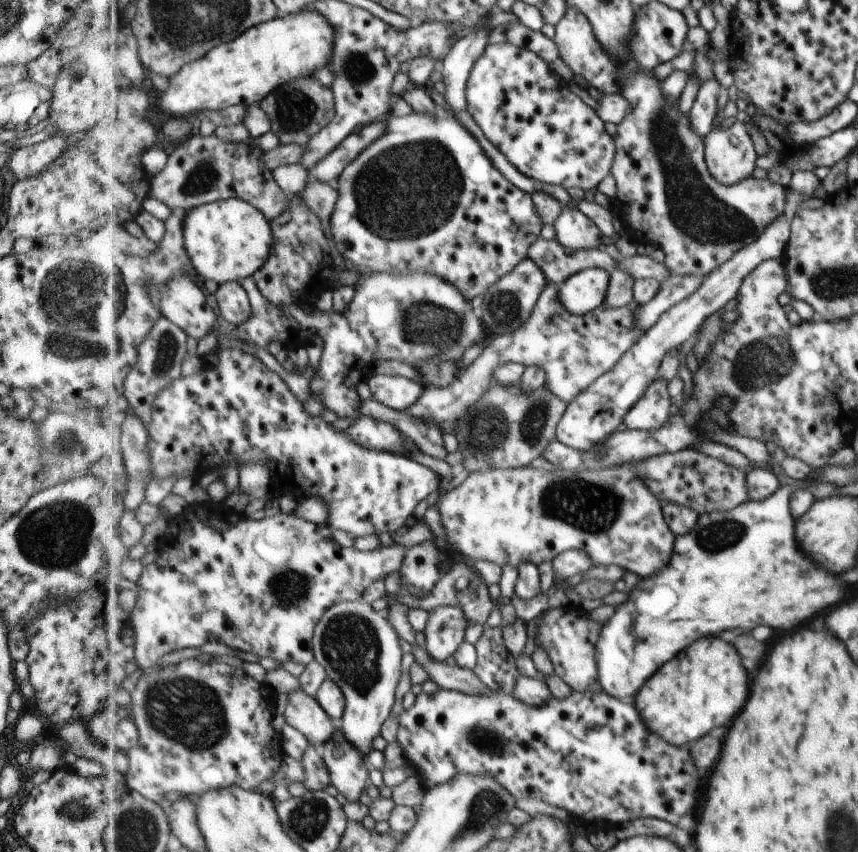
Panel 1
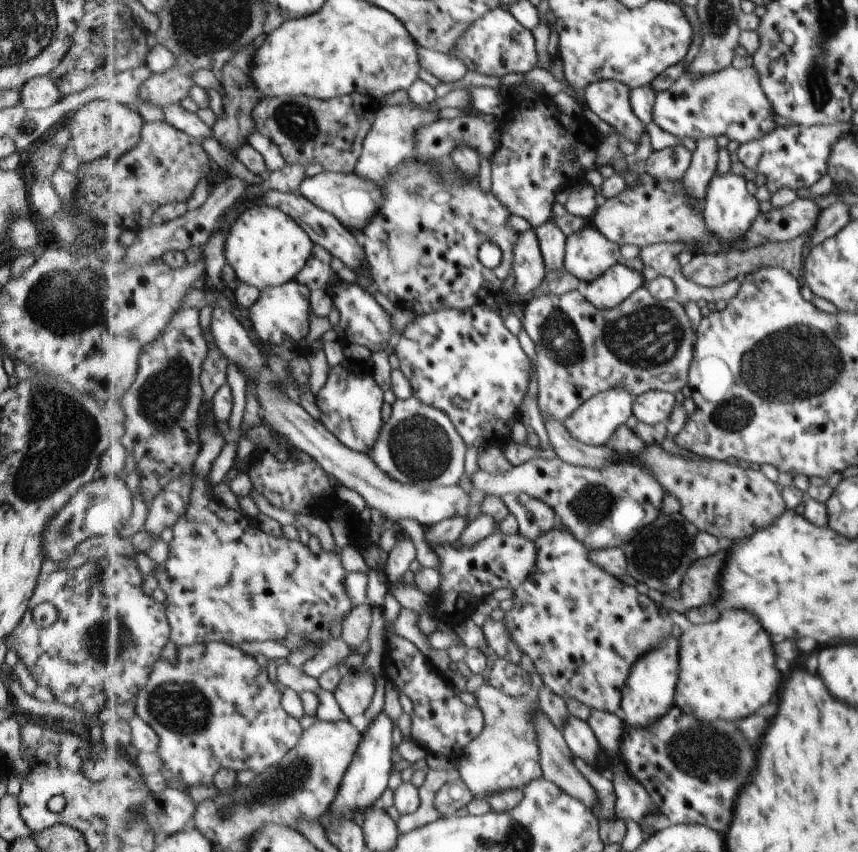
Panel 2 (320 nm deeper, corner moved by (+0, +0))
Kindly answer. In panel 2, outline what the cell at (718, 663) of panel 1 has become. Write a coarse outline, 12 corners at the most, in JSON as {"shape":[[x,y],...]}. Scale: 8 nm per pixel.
{"shape":[[669,610],[679,706],[741,720],[779,686],[747,610],[702,625]]}

